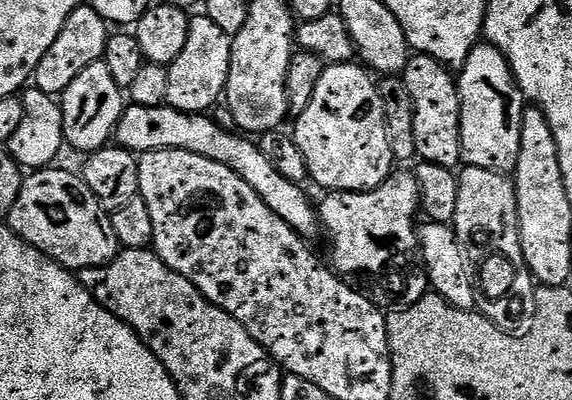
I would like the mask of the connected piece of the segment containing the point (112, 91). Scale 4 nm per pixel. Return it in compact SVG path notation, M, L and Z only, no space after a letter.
M104 61L88 65L88 69L84 69L84 73L80 73L80 77L76 77L76 81L72 81L72 85L68 85L68 89L62 92L60 102L65 144L86 155L109 144L126 108L123 88L116 85Z

